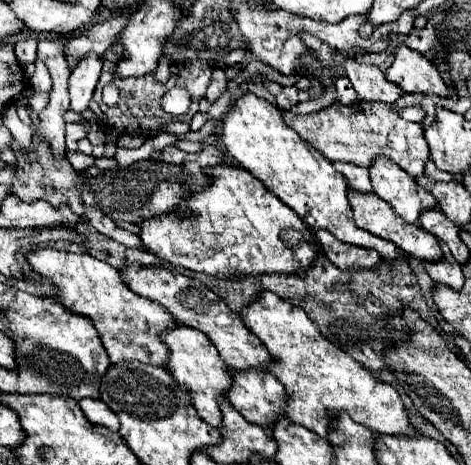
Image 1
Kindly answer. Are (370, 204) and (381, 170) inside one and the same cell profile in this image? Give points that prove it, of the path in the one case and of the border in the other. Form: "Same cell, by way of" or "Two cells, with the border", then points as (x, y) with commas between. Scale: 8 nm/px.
Two cells, with the border (373, 193), (386, 201), (386, 203), (389, 203), (390, 207), (406, 223), (419, 226)

